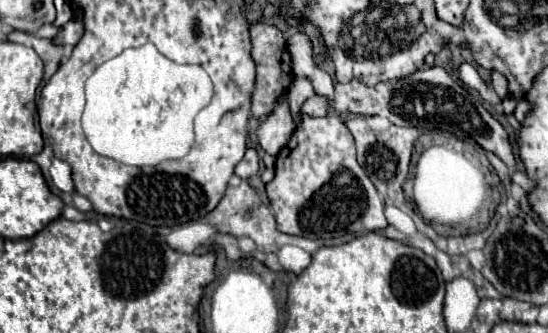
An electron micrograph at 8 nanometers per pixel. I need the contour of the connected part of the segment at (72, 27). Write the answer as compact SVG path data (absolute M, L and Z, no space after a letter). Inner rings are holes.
M73 19L73 21L69 21L67 25L61 27L61 33L55 37L55 43L77 45L83 33L85 33L85 25L81 23L81 19Z

